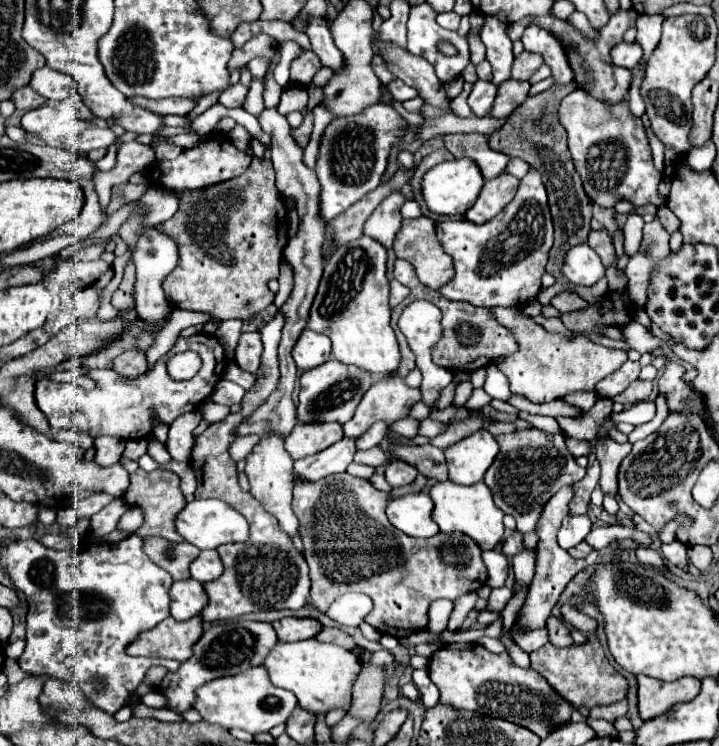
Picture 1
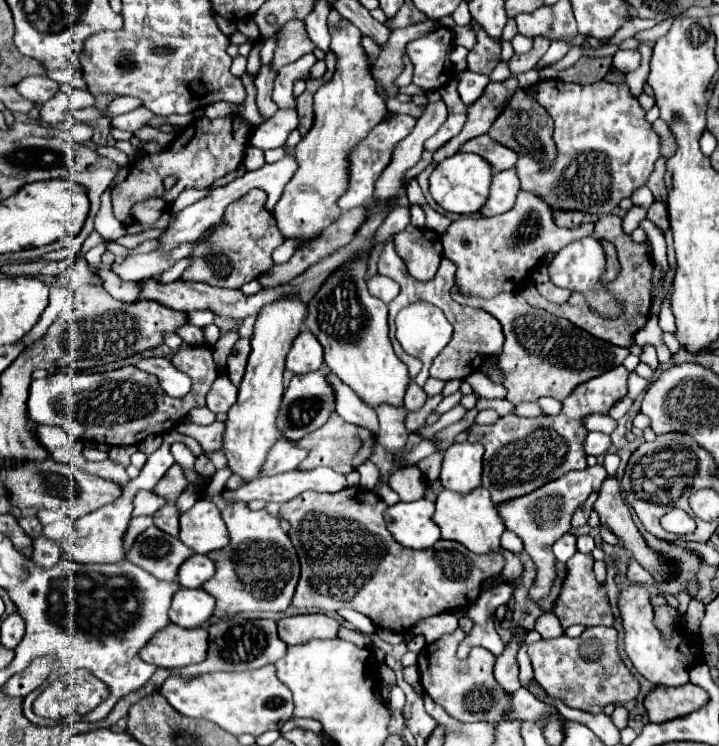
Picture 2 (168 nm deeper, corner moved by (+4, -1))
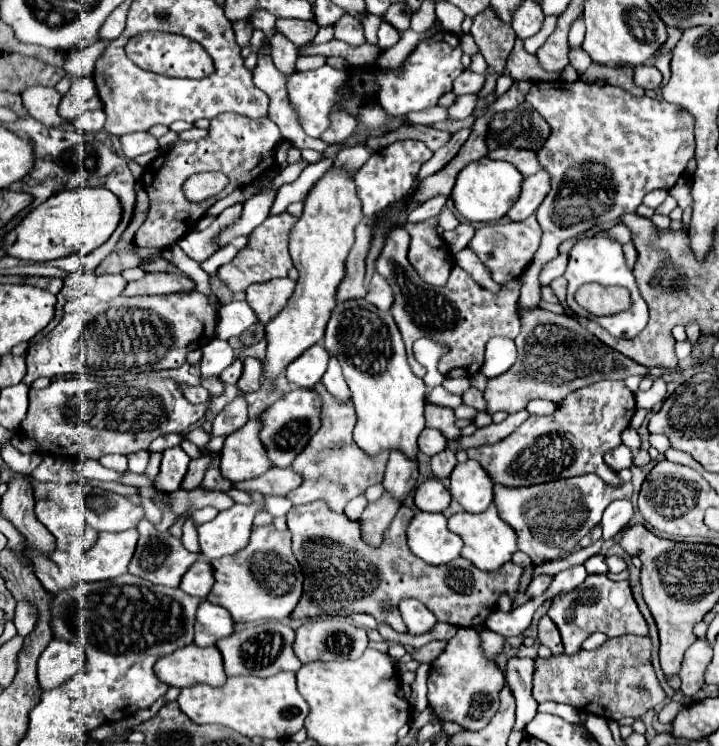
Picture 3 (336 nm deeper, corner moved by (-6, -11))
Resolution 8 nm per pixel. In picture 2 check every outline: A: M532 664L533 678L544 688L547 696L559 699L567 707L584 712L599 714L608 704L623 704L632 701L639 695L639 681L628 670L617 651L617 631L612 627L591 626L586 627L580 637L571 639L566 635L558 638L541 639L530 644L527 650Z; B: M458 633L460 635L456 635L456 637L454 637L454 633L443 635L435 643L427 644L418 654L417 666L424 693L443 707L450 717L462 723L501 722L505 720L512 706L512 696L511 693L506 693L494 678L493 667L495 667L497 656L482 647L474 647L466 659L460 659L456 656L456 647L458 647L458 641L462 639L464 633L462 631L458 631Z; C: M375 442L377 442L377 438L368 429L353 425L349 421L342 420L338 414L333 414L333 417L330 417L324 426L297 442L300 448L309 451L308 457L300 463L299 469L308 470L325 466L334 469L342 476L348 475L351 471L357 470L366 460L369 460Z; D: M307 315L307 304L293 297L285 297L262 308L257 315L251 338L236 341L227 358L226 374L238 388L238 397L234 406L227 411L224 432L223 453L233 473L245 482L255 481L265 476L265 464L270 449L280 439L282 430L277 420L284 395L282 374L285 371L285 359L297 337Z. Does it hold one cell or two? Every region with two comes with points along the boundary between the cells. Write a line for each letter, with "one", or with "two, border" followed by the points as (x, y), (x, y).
A: one
B: one
C: one
D: two, border (251, 338), (249, 355), (239, 385)

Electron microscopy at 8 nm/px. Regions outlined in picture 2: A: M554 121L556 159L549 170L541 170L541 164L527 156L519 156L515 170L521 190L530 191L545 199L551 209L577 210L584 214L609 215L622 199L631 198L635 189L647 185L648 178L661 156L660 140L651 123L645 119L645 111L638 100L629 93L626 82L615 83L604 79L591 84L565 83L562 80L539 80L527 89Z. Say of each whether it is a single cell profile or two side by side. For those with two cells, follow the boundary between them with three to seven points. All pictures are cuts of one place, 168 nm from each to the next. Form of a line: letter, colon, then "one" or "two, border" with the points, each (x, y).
A: one

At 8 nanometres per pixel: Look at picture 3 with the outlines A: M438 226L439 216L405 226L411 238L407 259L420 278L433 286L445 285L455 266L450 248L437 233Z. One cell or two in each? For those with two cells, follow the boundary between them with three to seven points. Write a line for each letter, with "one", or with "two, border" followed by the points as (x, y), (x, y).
A: one

